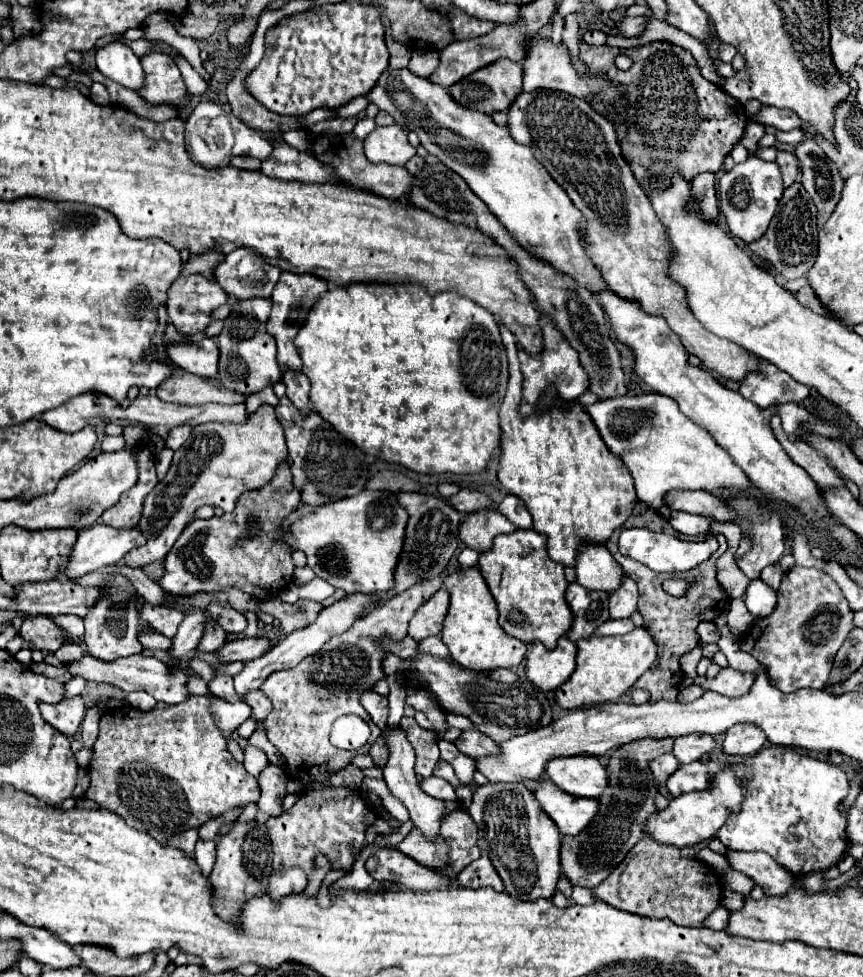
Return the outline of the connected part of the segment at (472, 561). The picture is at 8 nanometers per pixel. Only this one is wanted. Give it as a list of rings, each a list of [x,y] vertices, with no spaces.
[[[463,548],[457,556],[461,568],[471,568],[471,566],[477,566],[477,558],[479,558],[479,552],[471,550],[471,548]]]

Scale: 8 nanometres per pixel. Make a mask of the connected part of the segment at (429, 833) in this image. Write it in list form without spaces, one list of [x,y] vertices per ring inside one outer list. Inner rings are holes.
[[[387,728],[383,732],[383,738],[387,740],[387,746],[389,746],[389,762],[387,766],[383,768],[383,778],[391,790],[391,794],[395,798],[399,798],[405,808],[409,810],[411,814],[411,820],[413,824],[425,834],[425,838],[433,840],[439,836],[439,824],[441,824],[441,814],[445,810],[445,804],[443,800],[437,800],[437,798],[431,798],[427,796],[421,788],[419,788],[419,782],[415,778],[415,770],[413,770],[413,764],[415,764],[415,752],[413,752],[413,746],[407,742],[405,738],[405,732],[401,728],[393,730],[393,728]]]

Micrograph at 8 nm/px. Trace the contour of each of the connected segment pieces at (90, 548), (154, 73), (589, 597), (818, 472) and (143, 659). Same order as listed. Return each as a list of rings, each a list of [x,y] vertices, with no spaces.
[[[95,524],[95,526],[87,528],[87,530],[79,532],[75,548],[71,548],[71,556],[69,556],[67,564],[63,568],[59,568],[59,572],[65,578],[71,578],[71,580],[73,578],[81,578],[81,576],[85,576],[89,572],[95,572],[95,570],[101,570],[105,566],[119,564],[127,552],[131,552],[133,548],[143,546],[143,544],[145,544],[145,538],[143,538],[143,534],[137,528],[117,530],[117,528],[109,528],[105,524]]]
[[[147,54],[141,60],[145,84],[137,92],[147,104],[173,106],[177,112],[189,106],[189,92],[175,60],[167,54]]]
[[[573,582],[573,584],[569,584],[565,598],[573,612],[573,624],[569,628],[569,638],[573,642],[593,636],[593,632],[603,622],[609,620],[609,608],[607,608],[609,594],[589,592],[581,584]]]
[[[777,414],[769,420],[769,424],[771,424],[771,430],[773,430],[775,438],[781,442],[781,446],[791,456],[791,460],[795,464],[799,464],[819,486],[823,486],[823,488],[843,486],[841,478],[833,472],[833,468],[829,466],[829,462],[825,460],[825,456],[821,456],[819,452],[815,452],[815,448],[811,448],[797,434],[785,434],[783,432],[783,426],[781,426],[781,420],[779,420]]]
[[[135,654],[129,658],[121,658],[121,660],[113,660],[113,662],[103,662],[103,660],[95,660],[93,656],[85,656],[81,662],[69,664],[67,666],[69,672],[73,676],[83,676],[85,680],[91,682],[105,682],[105,684],[113,684],[117,688],[121,688],[123,692],[135,692],[135,690],[145,690],[147,694],[151,694],[157,702],[167,702],[167,704],[179,704],[183,700],[187,700],[189,690],[187,690],[187,682],[189,682],[189,672],[181,670],[181,668],[169,668],[165,666],[161,660],[147,656],[147,654]]]

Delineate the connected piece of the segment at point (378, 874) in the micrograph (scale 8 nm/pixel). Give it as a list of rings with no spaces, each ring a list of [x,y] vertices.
[[[395,848],[373,852],[365,862],[365,870],[379,884],[397,884],[409,890],[439,890],[449,884],[447,874],[419,866]]]

